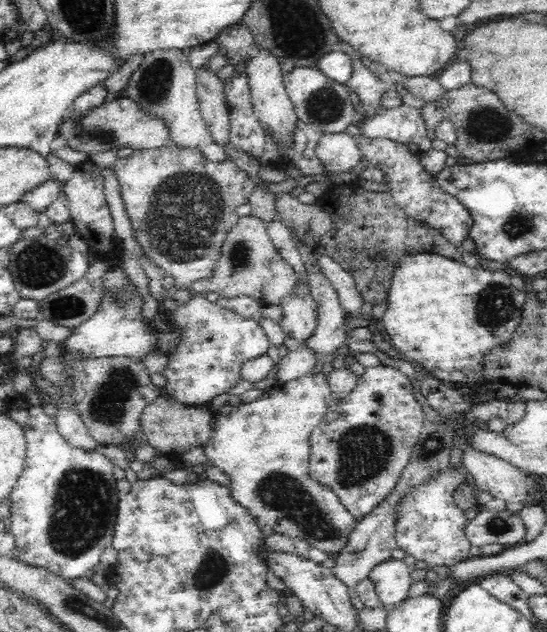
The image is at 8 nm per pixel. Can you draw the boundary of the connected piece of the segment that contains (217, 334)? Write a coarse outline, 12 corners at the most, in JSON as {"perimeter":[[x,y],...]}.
{"perimeter":[[195,294],[166,314],[182,334],[162,394],[185,407],[235,386],[271,346],[246,319]]}

